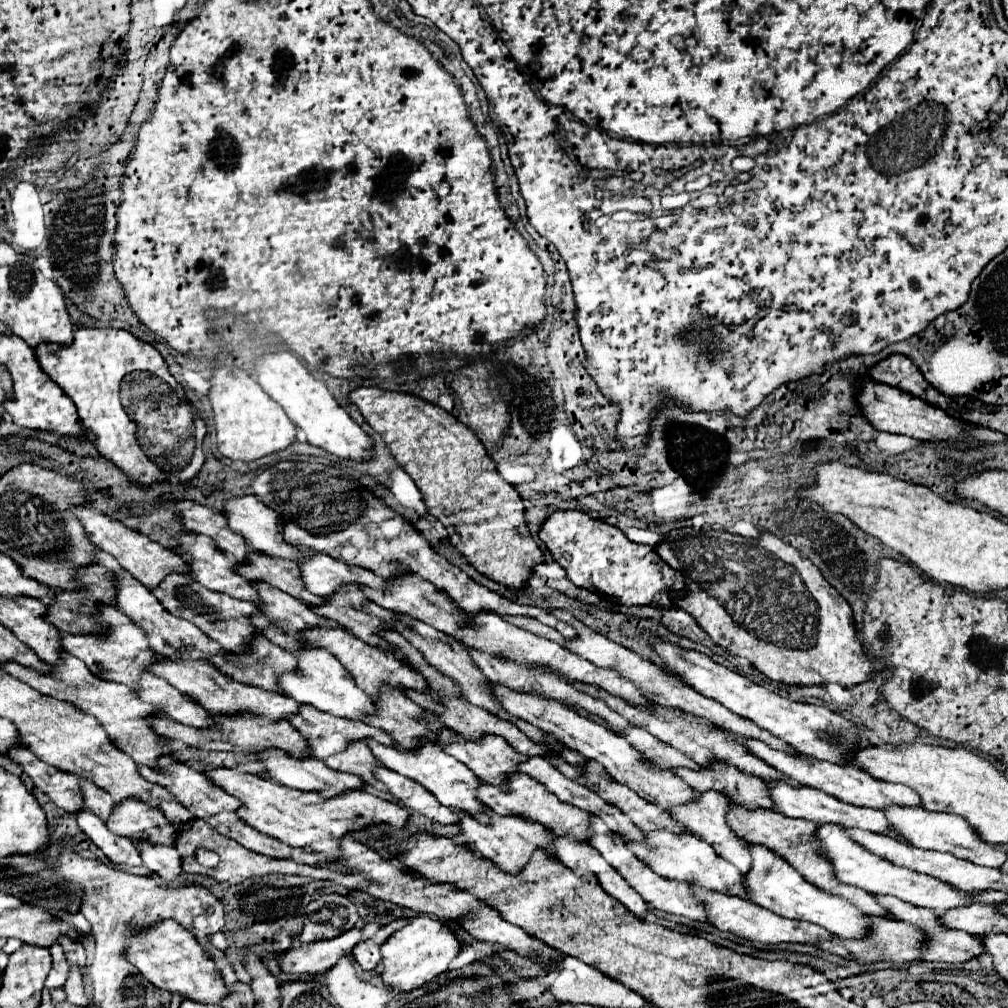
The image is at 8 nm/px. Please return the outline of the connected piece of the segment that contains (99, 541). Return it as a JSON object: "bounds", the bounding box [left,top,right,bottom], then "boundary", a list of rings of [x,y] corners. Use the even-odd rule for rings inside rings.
{"bounds":[70,506,186,588],"boundary":[[[70,506],[70,512],[82,522],[84,532],[90,538],[90,542],[96,548],[106,550],[108,554],[112,554],[120,562],[120,566],[126,572],[130,572],[136,580],[140,580],[144,586],[154,588],[154,586],[158,586],[162,582],[162,578],[166,574],[170,574],[170,572],[186,572],[186,564],[176,552],[172,552],[168,548],[162,548],[158,542],[142,536],[136,530],[130,530],[120,520],[114,520],[114,518],[110,518],[106,514],[96,512],[96,510],[88,510],[84,506]]]}

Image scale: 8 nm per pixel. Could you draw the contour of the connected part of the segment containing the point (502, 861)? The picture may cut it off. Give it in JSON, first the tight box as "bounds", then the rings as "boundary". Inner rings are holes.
{"bounds":[454,806,554,872],"boundary":[[[484,806],[484,814],[490,818],[490,822],[482,824],[464,810],[454,810],[454,812],[458,814],[458,828],[460,828],[456,840],[468,842],[476,854],[496,862],[506,872],[518,872],[530,860],[530,854],[536,848],[544,848],[548,850],[548,854],[554,854],[550,850],[550,836],[544,832],[544,826],[530,822],[530,818],[522,818],[522,814],[500,816],[500,814],[494,814],[488,806]]]}

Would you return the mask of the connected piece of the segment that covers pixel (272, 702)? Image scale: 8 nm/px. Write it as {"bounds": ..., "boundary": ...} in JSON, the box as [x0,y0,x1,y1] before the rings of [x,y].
{"bounds":[150,658,298,722],"boundary":[[[158,658],[150,664],[150,672],[158,678],[164,678],[170,682],[176,690],[182,694],[188,694],[198,704],[202,704],[210,714],[234,714],[240,710],[250,710],[254,714],[262,714],[268,718],[268,722],[280,722],[288,718],[290,714],[298,712],[298,702],[294,702],[288,696],[282,696],[278,692],[268,692],[258,686],[250,686],[244,682],[238,682],[226,674],[222,674],[214,664],[210,662],[182,662],[182,658]]]}

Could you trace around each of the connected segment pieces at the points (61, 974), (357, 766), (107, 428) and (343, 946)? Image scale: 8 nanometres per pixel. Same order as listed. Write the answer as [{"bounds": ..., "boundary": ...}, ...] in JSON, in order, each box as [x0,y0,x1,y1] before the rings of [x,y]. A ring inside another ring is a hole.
[{"bounds":[46,944,70,988],"boundary":[[[60,944],[50,946],[50,952],[52,952],[52,970],[50,970],[48,978],[46,978],[46,986],[48,988],[62,988],[64,982],[66,982],[66,978],[68,978],[70,964],[68,964],[68,960],[66,960],[64,950],[62,950]]]},{"bounds":[324,742,386,790],"boundary":[[[350,742],[344,752],[326,758],[324,764],[330,766],[330,768],[334,768],[334,770],[340,770],[340,772],[356,774],[356,776],[360,776],[366,784],[370,784],[370,786],[374,786],[374,788],[378,788],[378,790],[386,790],[384,784],[378,782],[378,780],[372,776],[372,768],[378,766],[378,760],[372,756],[370,748],[368,748],[364,742]]]},{"bounds":[34,326,202,486],"boundary":[[[78,326],[74,332],[74,342],[70,346],[38,344],[34,348],[34,354],[42,370],[50,374],[50,378],[64,390],[64,394],[68,394],[74,400],[88,440],[98,448],[98,452],[104,458],[112,460],[118,468],[122,468],[130,480],[136,480],[144,486],[150,486],[158,480],[170,480],[172,484],[178,484],[188,482],[198,472],[202,462],[196,458],[184,464],[182,468],[174,466],[166,472],[156,462],[152,462],[138,444],[136,422],[126,414],[124,406],[120,404],[120,380],[134,370],[146,370],[162,380],[172,380],[164,358],[154,346],[138,340],[128,330]]]},{"bounds":[280,926,364,974],"boundary":[[[354,926],[338,938],[324,942],[310,942],[292,946],[286,956],[280,960],[280,968],[288,974],[316,974],[332,968],[342,954],[350,954],[352,948],[364,938],[362,930]]]}]

